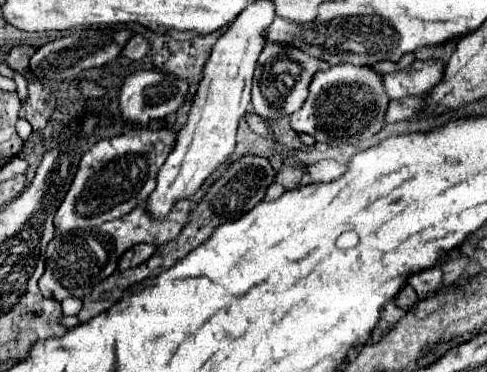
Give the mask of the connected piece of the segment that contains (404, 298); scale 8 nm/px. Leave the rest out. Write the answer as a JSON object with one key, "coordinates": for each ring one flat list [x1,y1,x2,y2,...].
{"coordinates":[[408,285,408,287,404,287,398,295,396,295,396,305,398,307,402,307,404,311,408,311,408,309,412,309,414,305,416,305,416,301,418,301,418,295,416,295,416,291]]}

